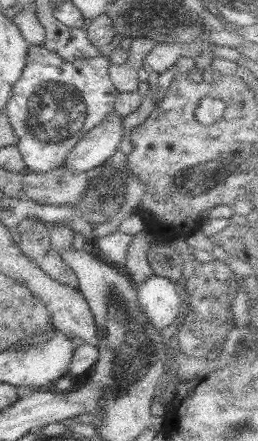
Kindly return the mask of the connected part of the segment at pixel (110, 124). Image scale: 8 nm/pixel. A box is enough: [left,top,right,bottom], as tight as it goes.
[60,111,124,171]

